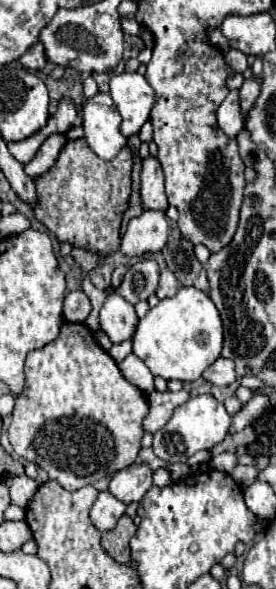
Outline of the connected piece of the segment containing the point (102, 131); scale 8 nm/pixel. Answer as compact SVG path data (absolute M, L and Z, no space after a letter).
M97 93L85 99L85 103L79 107L79 115L83 119L81 127L91 151L101 159L111 161L127 143L119 131L121 117L113 105L113 99L107 93Z

